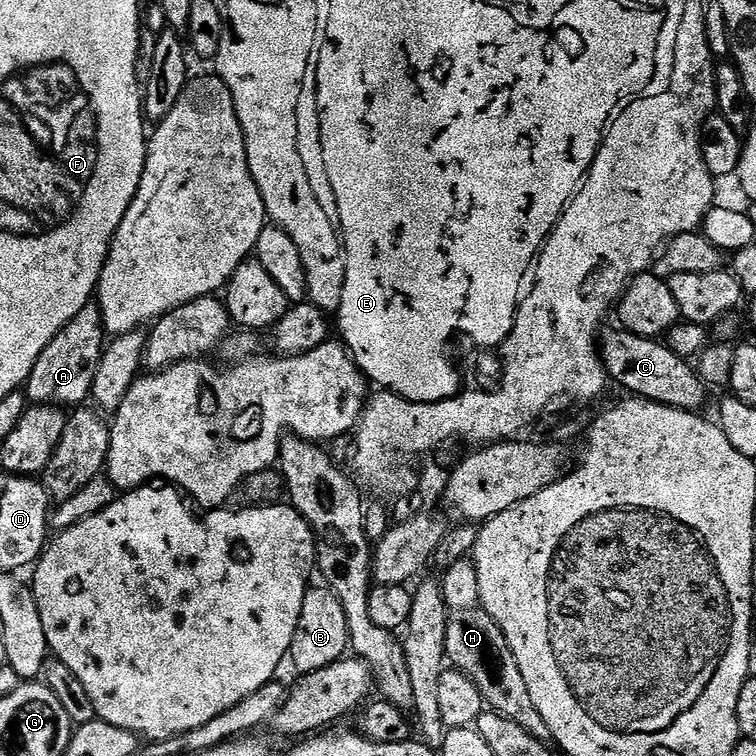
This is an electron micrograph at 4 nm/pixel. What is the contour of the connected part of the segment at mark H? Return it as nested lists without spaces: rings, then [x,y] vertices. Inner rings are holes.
[[[478,607],[449,615],[445,654],[447,663],[455,671],[463,673],[474,682],[474,686],[478,686],[485,705],[491,711],[510,718],[512,722],[518,722],[534,738],[545,742],[552,740],[550,726],[546,726],[538,706],[534,706],[534,698],[530,698],[530,690],[526,690],[526,678],[522,678],[518,658],[514,658],[506,642],[506,634],[502,634],[488,612]]]

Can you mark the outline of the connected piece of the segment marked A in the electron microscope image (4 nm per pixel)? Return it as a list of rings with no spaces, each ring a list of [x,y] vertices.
[[[89,304],[83,307],[38,356],[38,362],[24,387],[29,401],[32,404],[55,404],[63,408],[83,405],[91,395],[94,374],[100,365],[105,343],[104,319],[99,305]]]

